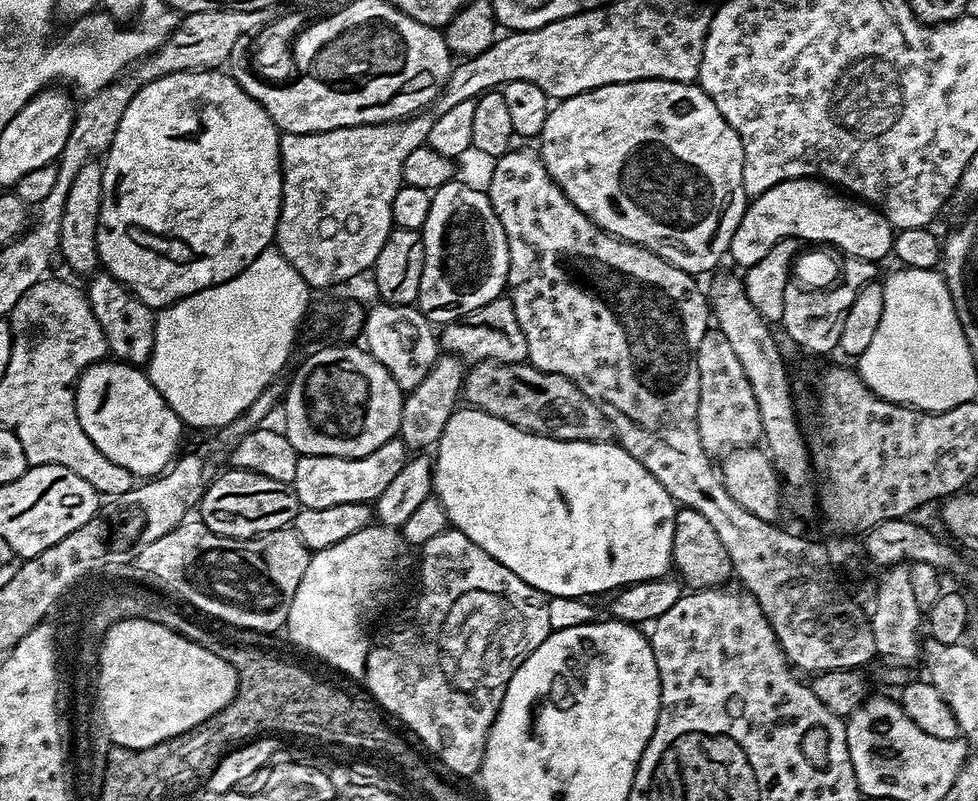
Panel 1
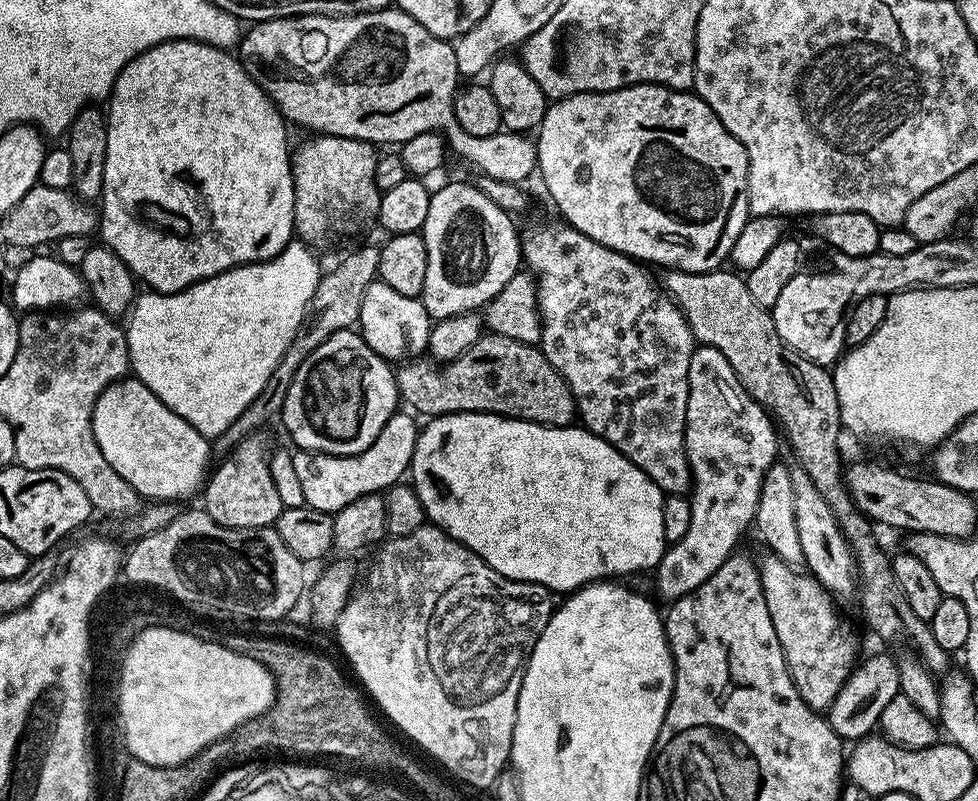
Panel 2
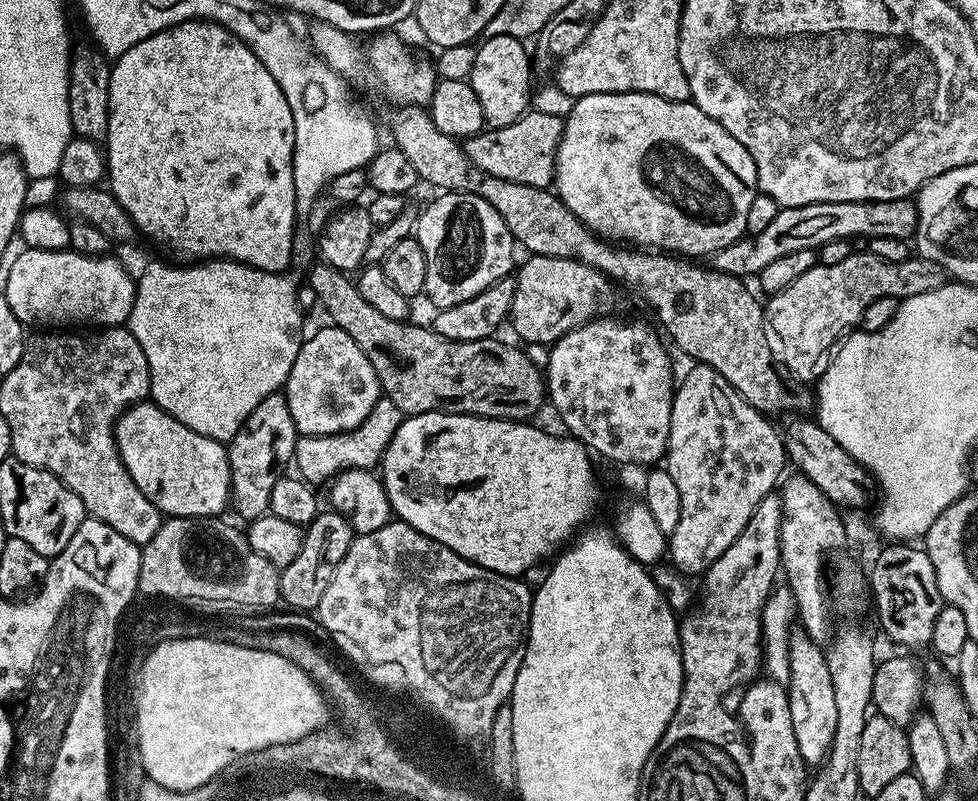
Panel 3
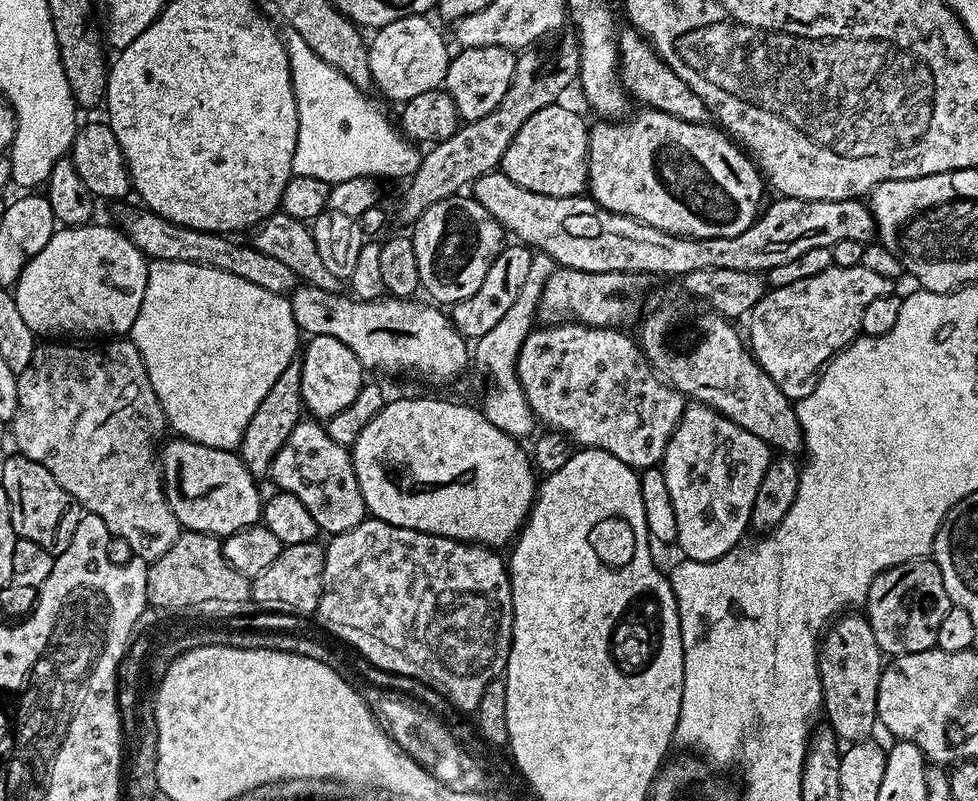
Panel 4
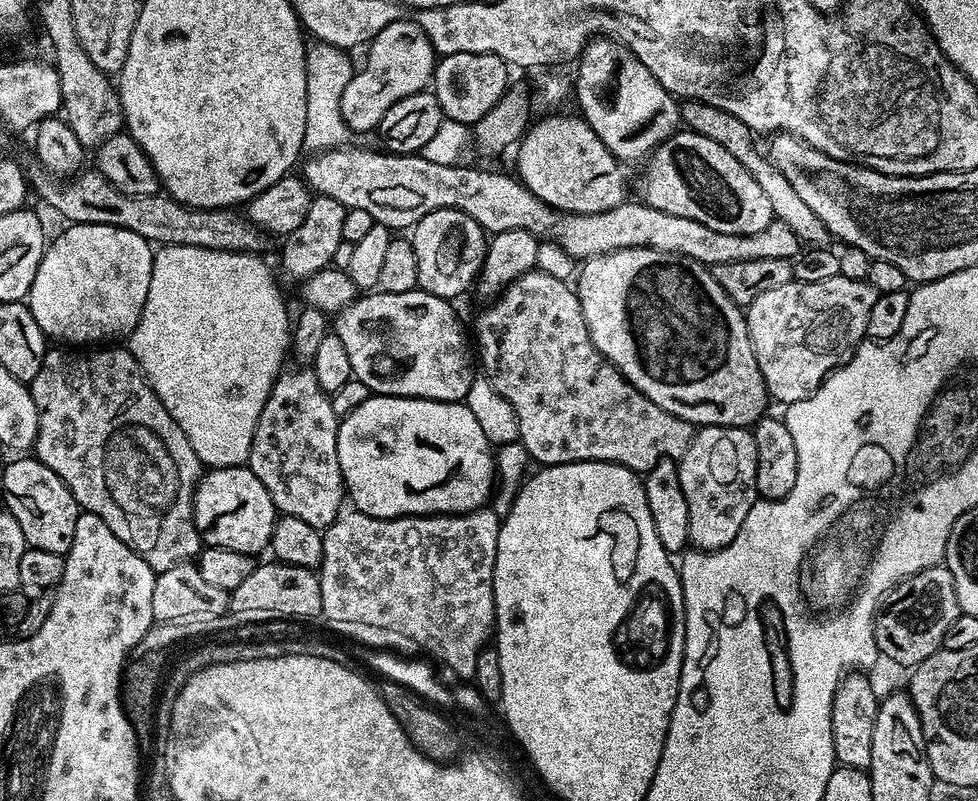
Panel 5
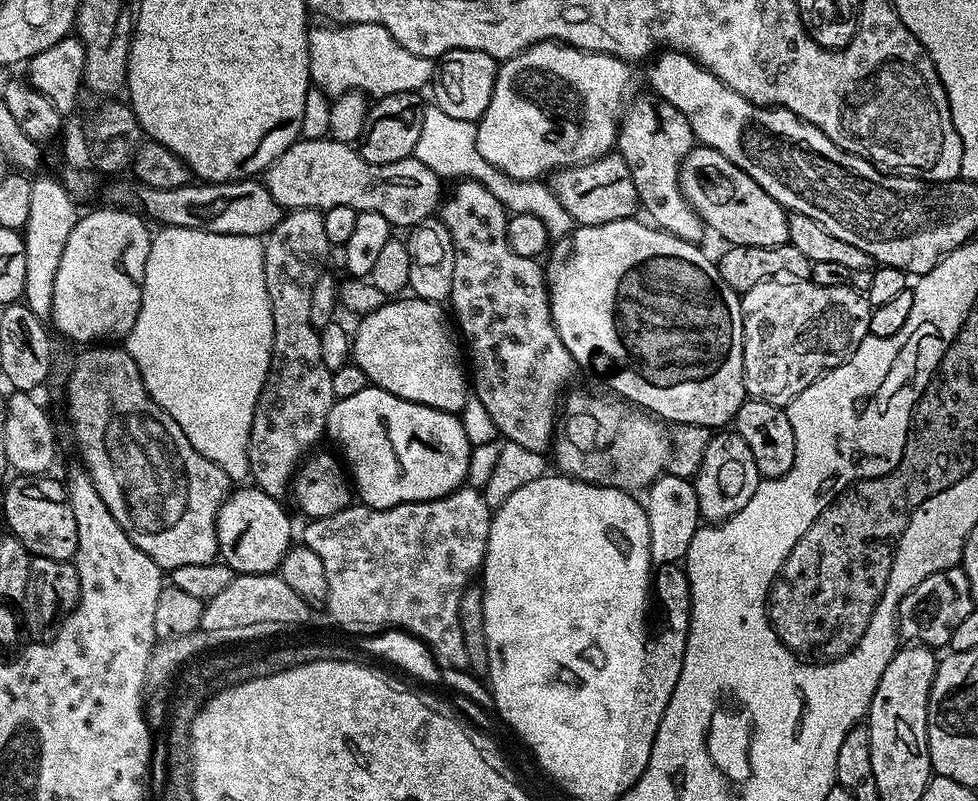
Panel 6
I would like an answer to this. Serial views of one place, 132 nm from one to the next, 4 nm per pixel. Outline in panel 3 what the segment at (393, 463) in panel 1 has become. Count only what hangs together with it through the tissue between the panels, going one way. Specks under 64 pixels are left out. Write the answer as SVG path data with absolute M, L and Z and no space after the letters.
M381 398L366 418L366 422L362 422L362 426L354 430L329 436L300 436L296 441L295 471L306 483L324 486L337 474L351 468L375 469L384 459L386 446L390 446L390 438L394 438L398 426L404 419L404 413L398 410L398 406L394 406L394 402Z

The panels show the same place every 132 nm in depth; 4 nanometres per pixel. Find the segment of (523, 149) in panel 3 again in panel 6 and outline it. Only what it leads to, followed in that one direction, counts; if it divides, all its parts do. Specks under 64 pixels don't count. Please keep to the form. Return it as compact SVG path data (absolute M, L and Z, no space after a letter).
M618 154L600 156L585 164L576 164L573 168L561 168L550 176L553 194L570 210L573 221L581 224L605 224L618 222L637 215L640 208L638 190L634 178L630 178L630 166Z

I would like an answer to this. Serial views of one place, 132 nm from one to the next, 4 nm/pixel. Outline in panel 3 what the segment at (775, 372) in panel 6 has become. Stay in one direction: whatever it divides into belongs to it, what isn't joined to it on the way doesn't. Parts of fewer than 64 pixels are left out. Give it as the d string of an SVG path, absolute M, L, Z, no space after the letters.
M861 250L853 256L844 256L833 264L817 262L810 270L806 270L806 274L802 274L802 278L797 278L791 286L786 286L786 290L771 293L767 297L768 304L766 300L763 305L766 342L770 342L772 355L795 379L816 382L824 374L826 357L833 351L834 345L859 325L862 310L866 310L866 306L870 306L874 298L895 296L897 301L901 301L914 294L926 294L930 290L941 288L944 283L946 273L939 266L919 258L910 258L906 262L886 262L886 258L878 258L878 254Z

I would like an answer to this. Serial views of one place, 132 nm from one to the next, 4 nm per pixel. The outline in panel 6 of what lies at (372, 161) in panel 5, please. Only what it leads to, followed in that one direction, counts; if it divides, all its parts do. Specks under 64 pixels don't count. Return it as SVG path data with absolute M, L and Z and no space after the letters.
M303 138L296 141L296 143L285 149L283 154L278 157L274 163L268 167L267 172L263 173L262 183L270 190L270 194L274 198L274 202L278 202L280 207L285 210L293 208L318 208L326 209L334 206L350 206L356 213L358 212L373 212L374 214L382 214L382 218L386 218L386 222L392 225L393 229L411 230L416 224L420 224L423 220L429 219L439 209L442 203L442 191L440 192L440 184L442 178L438 174L434 174L434 170L430 170L430 166L423 159L409 158L406 160L399 160L398 162L390 162L389 164L371 164L360 157L359 151L352 144L343 144L331 138L321 138L318 140L305 140Z

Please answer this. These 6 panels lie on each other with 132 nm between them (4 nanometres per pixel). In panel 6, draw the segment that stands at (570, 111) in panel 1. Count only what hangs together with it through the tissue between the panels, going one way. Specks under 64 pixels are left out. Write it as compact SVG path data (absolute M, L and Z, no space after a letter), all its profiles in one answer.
M703 146L693 147L680 167L680 189L690 206L712 228L728 240L729 245L778 246L788 243L789 213L750 174L746 174L730 158L718 154L718 150Z

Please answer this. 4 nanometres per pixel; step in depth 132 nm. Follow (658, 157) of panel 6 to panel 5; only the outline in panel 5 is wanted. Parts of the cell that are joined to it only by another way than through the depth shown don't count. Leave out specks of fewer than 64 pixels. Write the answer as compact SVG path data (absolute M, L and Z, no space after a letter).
M615 38L589 40L578 57L574 100L580 103L579 115L592 127L594 134L621 162L647 161L657 146L681 127L677 97L665 90L662 82Z

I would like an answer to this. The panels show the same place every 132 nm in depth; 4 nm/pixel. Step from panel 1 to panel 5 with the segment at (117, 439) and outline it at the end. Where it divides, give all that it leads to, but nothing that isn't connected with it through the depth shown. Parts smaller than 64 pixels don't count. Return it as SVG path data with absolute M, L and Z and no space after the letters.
M246 467L208 468L201 475L196 493L192 496L192 517L201 541L210 548L238 550L255 557L272 543L272 531L278 513L266 486Z

